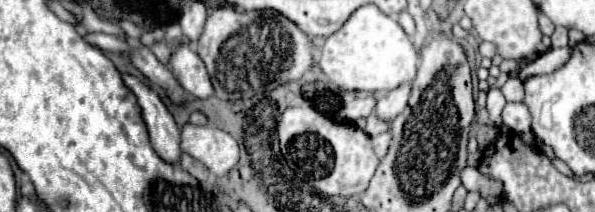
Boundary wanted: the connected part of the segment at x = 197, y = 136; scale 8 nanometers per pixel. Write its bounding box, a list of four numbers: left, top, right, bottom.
[180,123,238,177]

